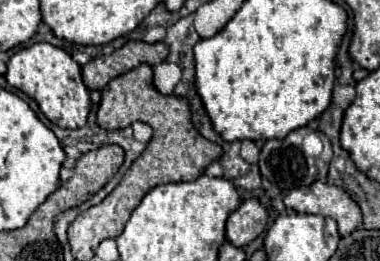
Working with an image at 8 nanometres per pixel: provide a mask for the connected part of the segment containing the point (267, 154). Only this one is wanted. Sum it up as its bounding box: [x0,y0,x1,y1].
[260,127,318,191]

